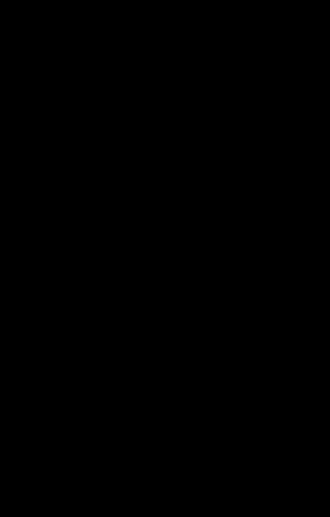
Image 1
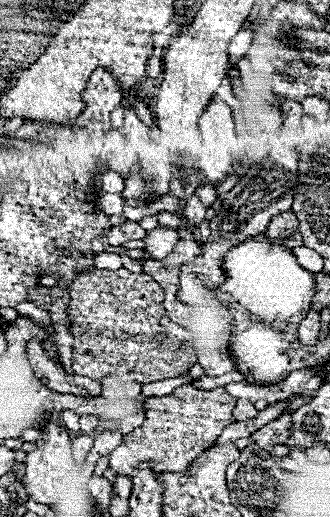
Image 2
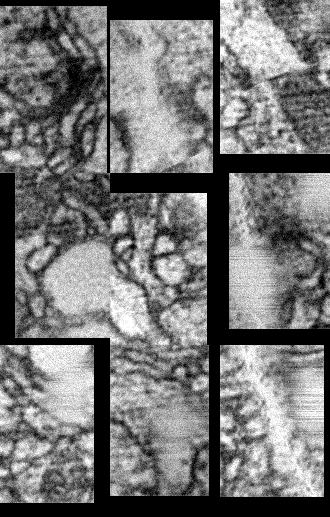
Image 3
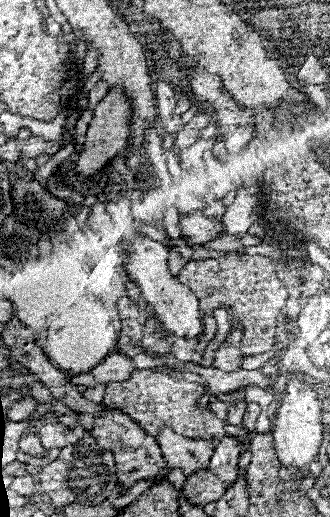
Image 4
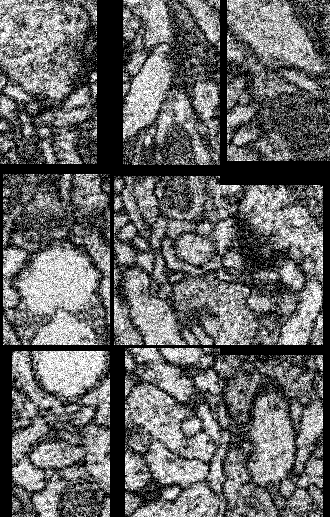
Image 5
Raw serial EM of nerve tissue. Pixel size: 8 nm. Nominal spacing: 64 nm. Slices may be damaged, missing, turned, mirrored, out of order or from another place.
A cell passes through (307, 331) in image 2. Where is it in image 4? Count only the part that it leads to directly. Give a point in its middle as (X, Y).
(1, 310)

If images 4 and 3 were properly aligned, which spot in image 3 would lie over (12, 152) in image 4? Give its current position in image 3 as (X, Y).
(21, 156)

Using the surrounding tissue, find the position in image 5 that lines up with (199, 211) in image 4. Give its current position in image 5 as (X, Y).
(183, 232)

